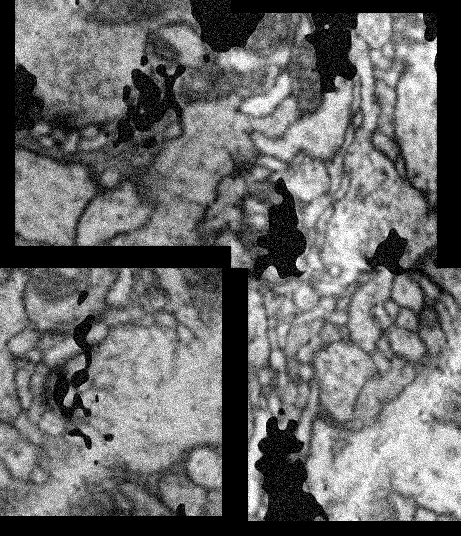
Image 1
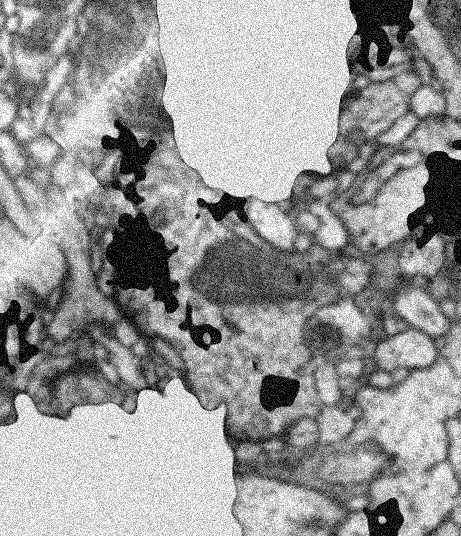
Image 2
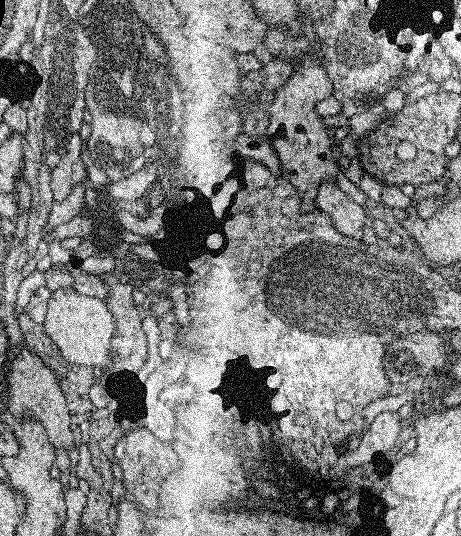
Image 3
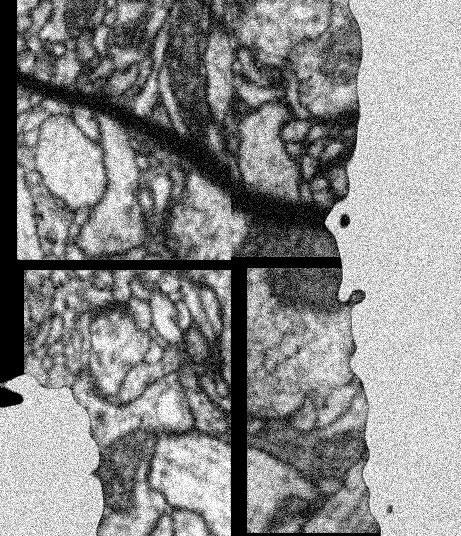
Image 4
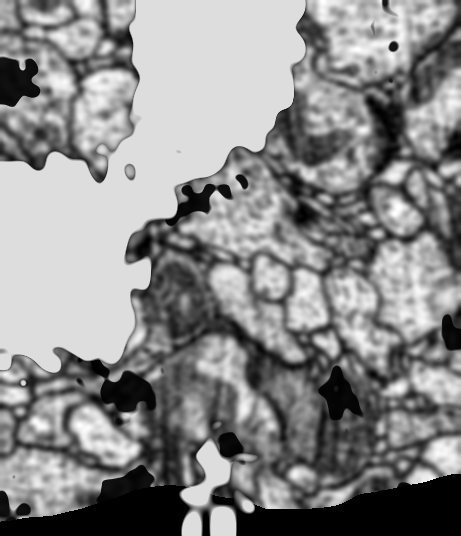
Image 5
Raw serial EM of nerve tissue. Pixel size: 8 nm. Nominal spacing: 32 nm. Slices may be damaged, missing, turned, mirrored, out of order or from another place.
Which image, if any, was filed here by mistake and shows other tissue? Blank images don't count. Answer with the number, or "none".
5

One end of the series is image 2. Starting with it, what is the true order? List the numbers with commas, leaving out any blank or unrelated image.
2, 4, 3, 1

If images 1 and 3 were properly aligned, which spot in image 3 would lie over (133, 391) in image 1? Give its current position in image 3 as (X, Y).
(430, 159)

